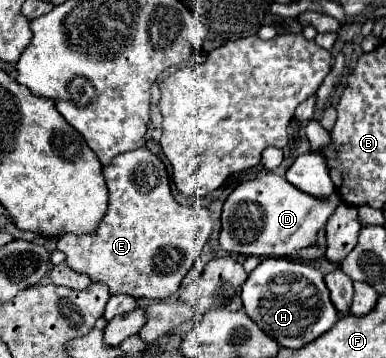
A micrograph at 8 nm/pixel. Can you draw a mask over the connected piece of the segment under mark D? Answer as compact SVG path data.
M274 172L258 174L242 182L226 198L222 208L220 246L228 252L246 256L292 256L316 242L318 232L326 228L328 218L340 204L342 198L336 192L330 198L314 198Z

